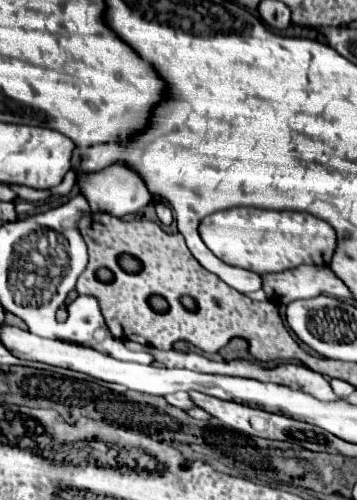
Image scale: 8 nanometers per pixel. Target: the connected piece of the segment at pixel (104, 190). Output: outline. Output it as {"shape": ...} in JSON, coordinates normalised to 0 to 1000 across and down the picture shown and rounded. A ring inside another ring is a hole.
{"shape":[[[317,330],[305,338],[289,338],[277,346],[255,346],[255,350],[227,350],[221,354],[221,374],[232,382],[232,390],[244,394],[244,402],[255,406],[255,422],[261,426],[311,426],[322,434],[345,434],[345,430],[361,430],[361,426],[384,426],[389,418],[401,418],[417,402],[423,402],[423,390],[401,366],[401,358],[356,338],[350,330]]]}

